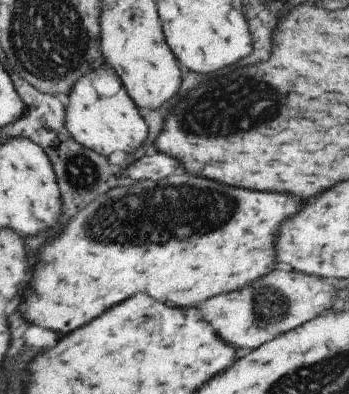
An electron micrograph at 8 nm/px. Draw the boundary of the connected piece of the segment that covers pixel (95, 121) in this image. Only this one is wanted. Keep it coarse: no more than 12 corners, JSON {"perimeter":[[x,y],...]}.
{"perimeter":[[112,68],[76,80],[64,126],[106,158],[148,124]]}

